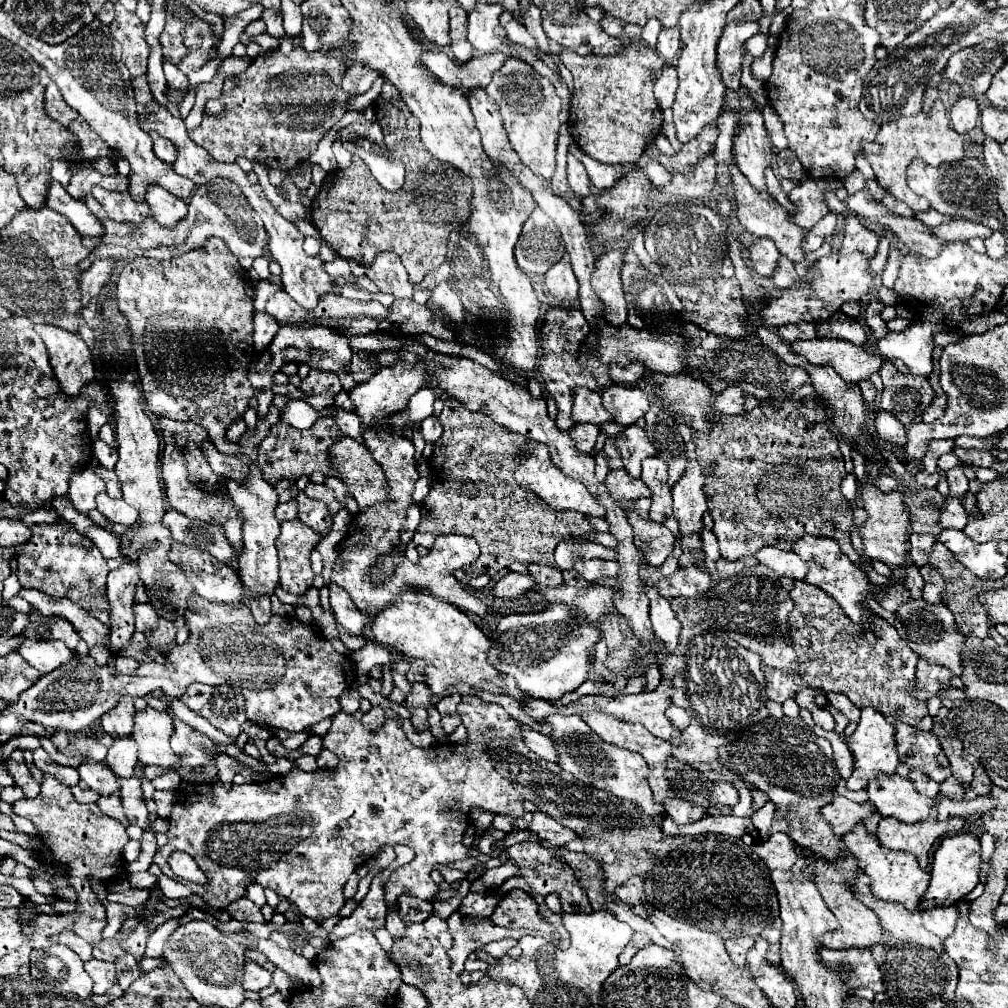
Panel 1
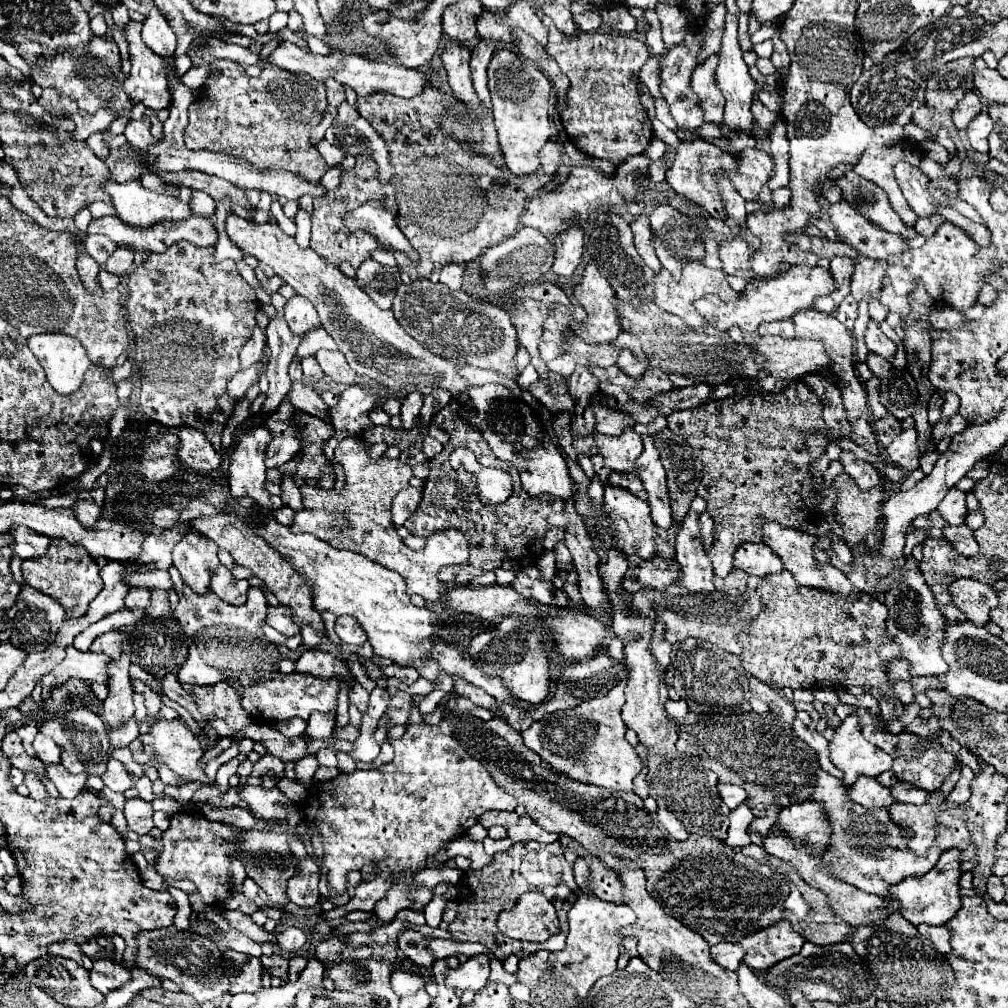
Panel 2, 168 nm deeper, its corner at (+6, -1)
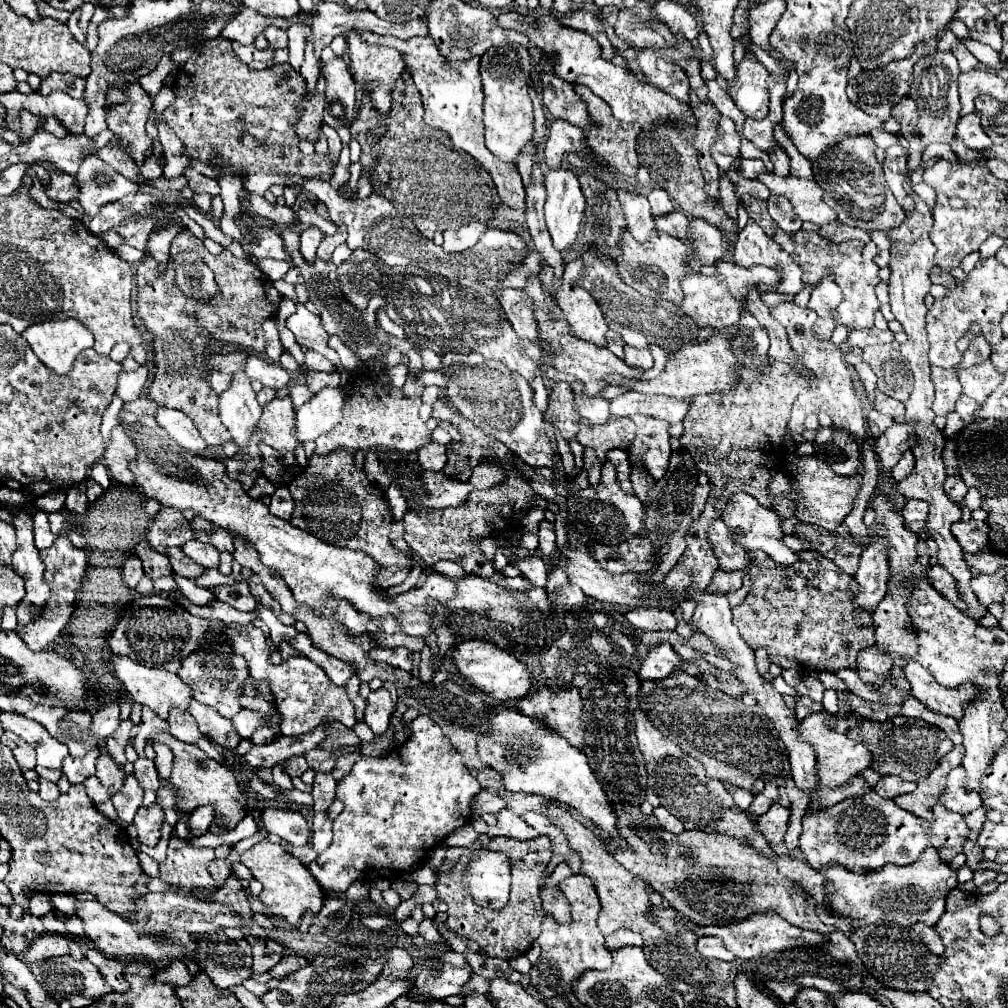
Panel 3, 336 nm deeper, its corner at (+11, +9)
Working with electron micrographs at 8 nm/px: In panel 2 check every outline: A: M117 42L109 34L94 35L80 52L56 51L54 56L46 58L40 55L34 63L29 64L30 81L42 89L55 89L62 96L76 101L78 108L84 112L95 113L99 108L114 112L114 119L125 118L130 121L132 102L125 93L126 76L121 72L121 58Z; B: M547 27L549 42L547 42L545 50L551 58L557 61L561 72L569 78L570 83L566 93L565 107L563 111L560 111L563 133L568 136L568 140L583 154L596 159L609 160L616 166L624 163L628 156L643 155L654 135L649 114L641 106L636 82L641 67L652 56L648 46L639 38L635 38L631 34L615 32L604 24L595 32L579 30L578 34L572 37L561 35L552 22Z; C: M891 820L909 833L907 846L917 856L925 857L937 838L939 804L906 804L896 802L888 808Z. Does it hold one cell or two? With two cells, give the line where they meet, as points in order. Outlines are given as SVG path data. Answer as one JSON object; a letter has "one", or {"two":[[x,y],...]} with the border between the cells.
{"A":"one","B":"one","C":"one"}

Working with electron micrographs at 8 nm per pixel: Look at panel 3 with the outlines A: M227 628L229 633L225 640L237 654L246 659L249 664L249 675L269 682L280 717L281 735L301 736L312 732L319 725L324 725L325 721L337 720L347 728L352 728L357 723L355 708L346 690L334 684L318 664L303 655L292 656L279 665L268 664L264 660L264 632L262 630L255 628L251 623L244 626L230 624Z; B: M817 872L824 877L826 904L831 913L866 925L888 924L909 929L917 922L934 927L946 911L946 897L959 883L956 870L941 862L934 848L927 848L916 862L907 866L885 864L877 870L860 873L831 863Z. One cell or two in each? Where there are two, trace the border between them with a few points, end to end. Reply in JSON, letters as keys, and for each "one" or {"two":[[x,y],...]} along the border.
{"A":"one","B":"one"}

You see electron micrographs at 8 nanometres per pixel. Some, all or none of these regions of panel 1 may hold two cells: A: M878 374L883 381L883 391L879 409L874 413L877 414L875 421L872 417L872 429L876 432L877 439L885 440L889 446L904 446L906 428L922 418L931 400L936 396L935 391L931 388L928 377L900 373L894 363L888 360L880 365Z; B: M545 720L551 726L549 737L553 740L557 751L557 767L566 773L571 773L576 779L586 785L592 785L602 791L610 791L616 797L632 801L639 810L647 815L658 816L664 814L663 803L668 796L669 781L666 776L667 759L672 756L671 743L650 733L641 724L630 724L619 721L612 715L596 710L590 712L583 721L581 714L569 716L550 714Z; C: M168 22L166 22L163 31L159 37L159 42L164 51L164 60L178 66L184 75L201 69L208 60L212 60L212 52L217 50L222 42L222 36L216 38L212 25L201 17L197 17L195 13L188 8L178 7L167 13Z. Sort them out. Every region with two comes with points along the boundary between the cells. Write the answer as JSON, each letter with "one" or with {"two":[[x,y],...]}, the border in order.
{"A":{"two":[[879,409],[890,412],[906,427]]},"B":{"two":[[585,721],[605,741],[642,756],[648,769],[647,784],[652,795],[662,803]]},"C":{"two":[[172,12],[183,25],[181,41],[187,49],[178,65]]}}

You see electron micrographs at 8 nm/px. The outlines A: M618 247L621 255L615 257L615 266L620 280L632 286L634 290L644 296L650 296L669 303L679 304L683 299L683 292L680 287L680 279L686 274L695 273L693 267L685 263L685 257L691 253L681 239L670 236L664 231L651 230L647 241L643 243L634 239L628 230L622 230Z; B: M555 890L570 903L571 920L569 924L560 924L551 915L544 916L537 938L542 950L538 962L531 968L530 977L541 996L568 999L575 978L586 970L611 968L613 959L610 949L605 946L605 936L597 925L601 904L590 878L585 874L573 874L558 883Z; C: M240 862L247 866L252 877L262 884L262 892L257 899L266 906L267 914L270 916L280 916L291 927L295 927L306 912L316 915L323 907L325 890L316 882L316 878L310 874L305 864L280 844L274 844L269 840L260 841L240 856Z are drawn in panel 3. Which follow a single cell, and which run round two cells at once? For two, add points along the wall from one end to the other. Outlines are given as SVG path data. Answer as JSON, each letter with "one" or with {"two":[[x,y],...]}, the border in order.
{"A":"one","B":"one","C":"one"}

